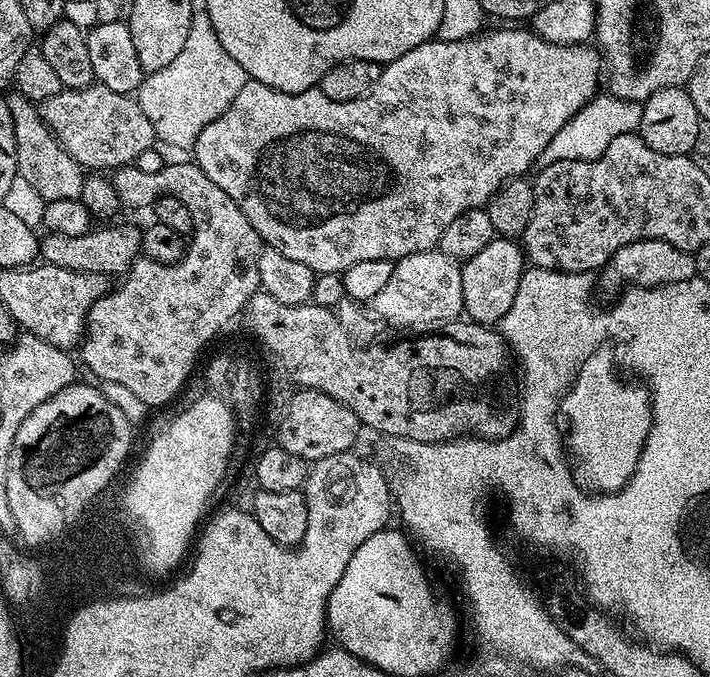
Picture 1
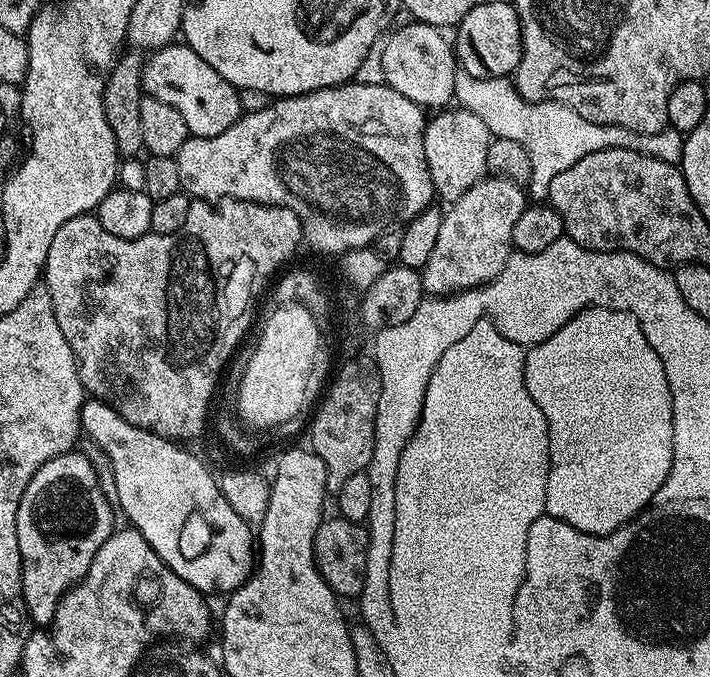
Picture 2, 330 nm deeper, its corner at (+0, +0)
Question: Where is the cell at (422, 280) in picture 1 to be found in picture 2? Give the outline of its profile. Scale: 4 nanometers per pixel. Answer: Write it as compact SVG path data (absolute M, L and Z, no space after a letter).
M501 176L478 181L462 198L451 201L452 209L444 212L434 251L422 269L425 293L439 298L489 284L514 251L514 222L518 222L525 206L525 189Z

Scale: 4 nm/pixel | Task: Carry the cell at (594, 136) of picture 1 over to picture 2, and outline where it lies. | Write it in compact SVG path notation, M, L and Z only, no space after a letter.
M460 70L456 74L454 90L455 103L482 118L493 137L510 138L518 142L518 146L526 146L526 154L530 154L530 182L526 192L536 202L547 201L550 182L554 182L562 170L570 170L574 162L598 150L629 148L675 165L679 165L684 153L685 137L674 127L666 127L658 134L638 134L622 126L590 122L572 108L552 100L523 100L515 83L502 76L471 76Z

